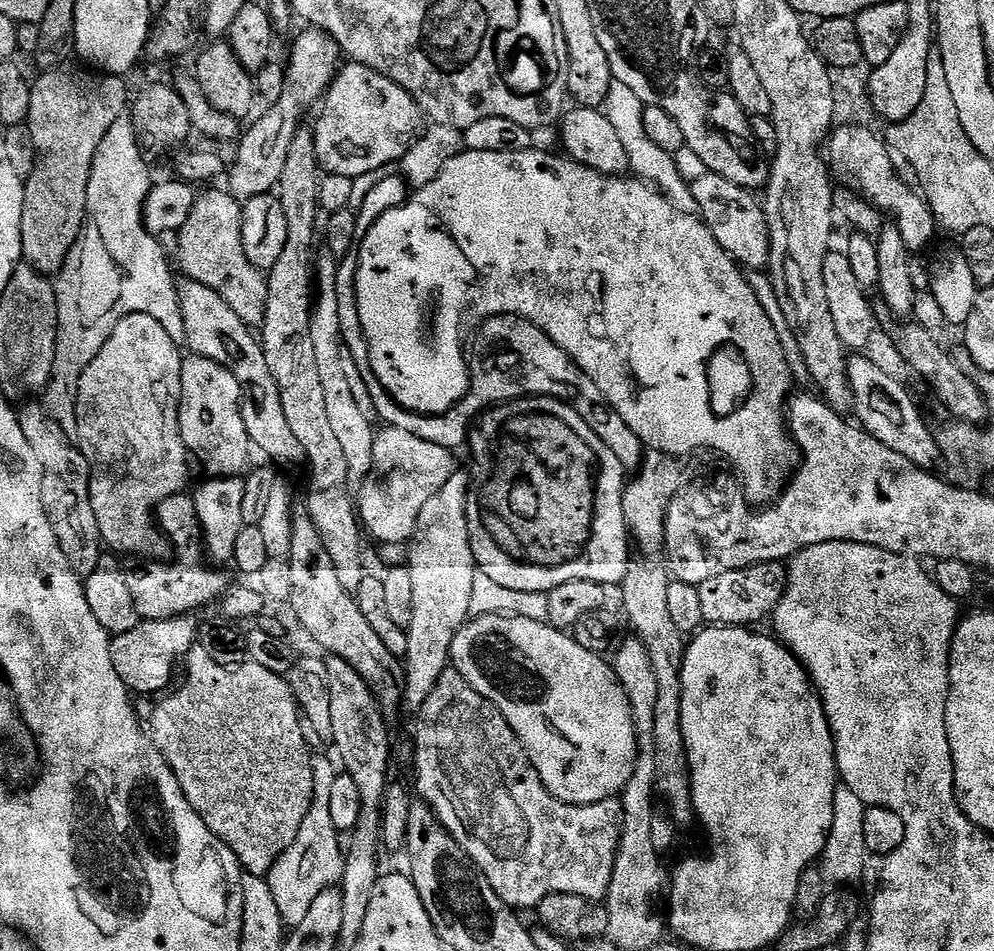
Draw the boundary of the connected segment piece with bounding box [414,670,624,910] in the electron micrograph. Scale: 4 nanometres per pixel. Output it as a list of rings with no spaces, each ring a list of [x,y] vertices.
[[[447,670],[442,673],[433,692],[417,709],[415,716],[417,718],[414,726],[414,760],[416,762],[416,786],[421,794],[419,797],[430,807],[440,825],[451,835],[452,840],[458,842],[460,848],[467,854],[469,861],[474,862],[475,867],[483,872],[484,877],[490,882],[490,886],[498,894],[498,898],[502,898],[502,902],[506,902],[514,910],[519,909],[520,891],[524,891],[525,898],[532,903],[532,906],[539,905],[545,896],[554,894],[574,894],[587,900],[603,901],[610,890],[610,878],[614,874],[616,851],[620,848],[620,825],[624,819],[623,803],[613,798],[597,804],[567,804],[554,798],[554,794],[550,794],[550,790],[546,790],[538,770],[530,762],[518,734],[514,734],[510,722],[506,722],[506,718],[502,718],[498,706],[494,706],[494,702],[482,698],[482,694],[478,694],[478,690],[474,690],[474,686],[470,682],[466,682],[466,678],[459,676],[455,670]]]

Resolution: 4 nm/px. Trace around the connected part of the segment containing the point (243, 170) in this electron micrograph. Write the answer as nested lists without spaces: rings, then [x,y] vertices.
[[[311,26],[303,30],[305,32],[293,42],[292,53],[288,56],[282,98],[277,104],[267,105],[263,109],[265,112],[260,117],[257,115],[249,128],[247,125],[246,131],[235,145],[236,161],[233,164],[231,161],[227,169],[226,188],[241,202],[269,195],[279,185],[282,169],[286,166],[286,154],[290,154],[290,142],[294,142],[294,134],[302,126],[303,120],[300,119],[303,118],[304,111],[327,93],[341,67],[340,47],[333,42],[329,33]]]

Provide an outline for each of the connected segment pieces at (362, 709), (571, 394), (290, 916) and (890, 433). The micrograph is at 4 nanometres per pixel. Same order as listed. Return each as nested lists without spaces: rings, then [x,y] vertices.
[[[329,655],[326,674],[330,678],[330,718],[327,723],[332,727],[332,744],[336,752],[344,748],[342,756],[348,756],[348,763],[344,766],[347,775],[360,780],[358,790],[364,788],[363,796],[372,800],[372,806],[377,804],[376,792],[380,792],[380,776],[390,776],[388,763],[392,760],[392,740],[388,737],[389,721],[372,687],[358,675],[354,666],[350,666],[350,662]]]
[[[503,315],[485,319],[475,329],[475,336],[476,341],[472,344],[472,350],[470,346],[468,392],[455,406],[439,416],[419,416],[416,412],[407,412],[399,406],[384,409],[381,407],[378,412],[379,419],[381,421],[384,419],[385,425],[398,430],[406,430],[406,434],[426,438],[426,442],[434,442],[434,446],[459,450],[460,447],[463,449],[467,445],[468,433],[473,427],[474,421],[489,408],[507,404],[509,400],[518,400],[525,396],[552,396],[555,400],[574,402],[576,412],[586,422],[586,426],[590,426],[590,430],[594,430],[594,434],[603,444],[610,446],[610,454],[615,463],[620,463],[628,471],[628,474],[640,471],[640,466],[646,455],[645,444],[640,441],[638,434],[634,434],[634,430],[630,430],[630,426],[626,426],[626,422],[622,422],[622,414],[618,414],[618,410],[614,410],[614,406],[610,406],[610,402],[606,402],[606,394],[602,394],[602,390],[598,390],[598,386],[594,386],[592,379],[543,330],[531,324],[530,321],[523,320],[521,316]]]
[[[313,755],[314,798],[310,806],[310,814],[302,822],[302,830],[298,830],[298,838],[274,862],[268,871],[267,882],[270,894],[274,894],[274,902],[278,906],[278,914],[282,914],[285,925],[294,929],[300,925],[302,918],[310,914],[310,906],[314,906],[314,898],[323,892],[335,889],[344,876],[345,849],[341,846],[341,833],[336,831],[334,818],[330,818],[330,793],[338,775],[338,768],[332,765],[328,756]]]
[[[856,354],[848,362],[848,381],[852,387],[854,416],[857,416],[855,419],[859,427],[878,438],[882,446],[890,446],[894,454],[902,454],[902,458],[914,462],[914,466],[932,470],[935,464],[937,467],[941,463],[940,447],[936,444],[933,429],[928,429],[911,394],[890,373],[883,372],[874,361],[867,360],[864,354]]]

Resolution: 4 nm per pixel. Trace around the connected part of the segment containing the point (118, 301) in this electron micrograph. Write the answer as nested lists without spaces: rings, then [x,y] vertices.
[[[127,115],[120,116],[118,122],[114,122],[114,126],[106,130],[106,138],[102,138],[94,154],[86,186],[84,231],[69,254],[68,261],[64,263],[64,271],[54,280],[60,329],[56,339],[54,370],[43,393],[42,404],[53,422],[65,430],[76,427],[76,395],[86,366],[90,366],[90,362],[98,358],[102,346],[106,346],[114,326],[118,326],[122,318],[135,312],[146,314],[157,320],[176,344],[183,345],[186,338],[186,326],[182,326],[182,310],[178,306],[177,281],[172,280],[172,268],[164,257],[161,241],[144,226],[144,202],[154,183],[148,167],[149,161],[141,149],[140,141],[136,139],[131,119]]]

